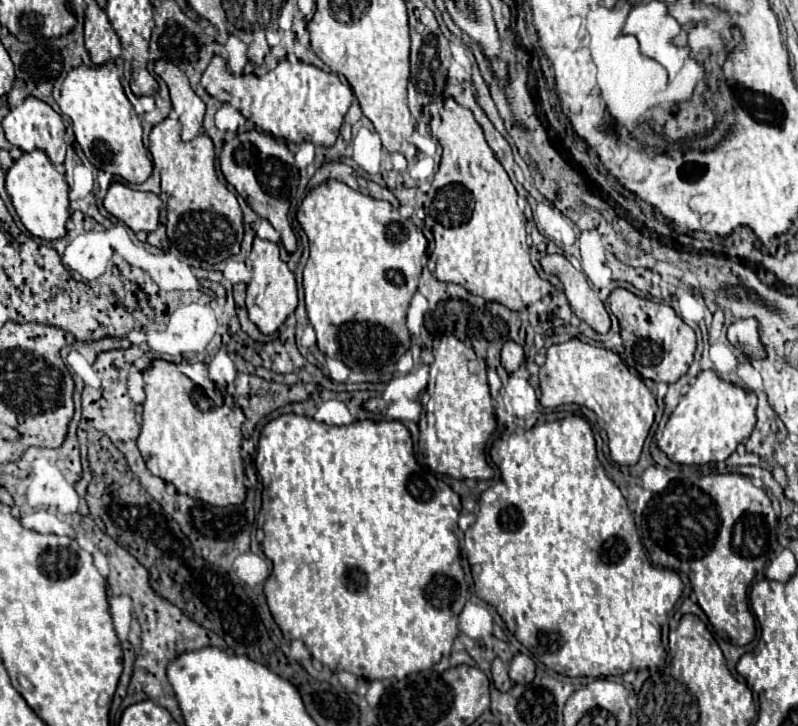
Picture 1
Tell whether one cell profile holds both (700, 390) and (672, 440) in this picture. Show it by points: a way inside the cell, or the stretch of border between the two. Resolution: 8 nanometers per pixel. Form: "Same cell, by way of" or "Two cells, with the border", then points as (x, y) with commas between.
Same cell, by way of (687, 424), (675, 439)

